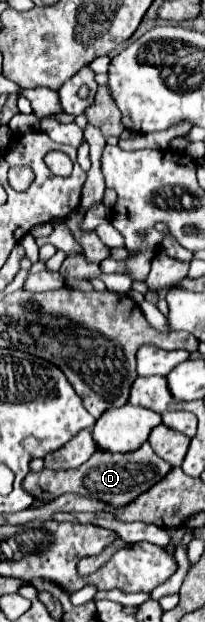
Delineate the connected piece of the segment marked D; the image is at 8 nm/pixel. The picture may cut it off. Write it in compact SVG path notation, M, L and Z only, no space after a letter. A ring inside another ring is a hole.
M145 443L137 451L131 453L109 453L109 451L95 451L89 461L85 461L77 469L69 471L49 471L43 469L39 473L29 473L23 479L23 489L33 495L35 499L55 499L63 493L77 493L83 497L97 499L111 507L125 507L131 501L137 499L137 495L143 495L149 491L155 483L159 483L167 473L171 471L171 465L163 461L159 455L153 453L151 445ZM39 477L39 481L37 481Z

